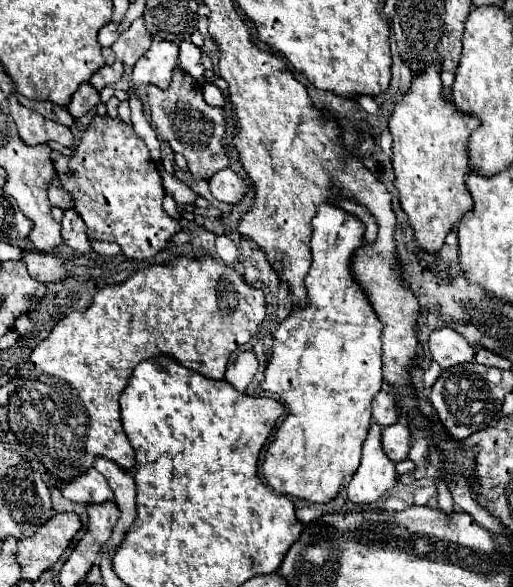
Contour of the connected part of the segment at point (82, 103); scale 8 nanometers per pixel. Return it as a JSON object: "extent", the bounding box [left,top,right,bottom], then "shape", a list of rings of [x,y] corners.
{"extent":[67,82,99,118],"shape":[[[83,82],[77,92],[73,94],[67,110],[73,118],[81,118],[83,114],[87,114],[93,106],[99,104],[99,92],[89,84],[89,82]]]}

